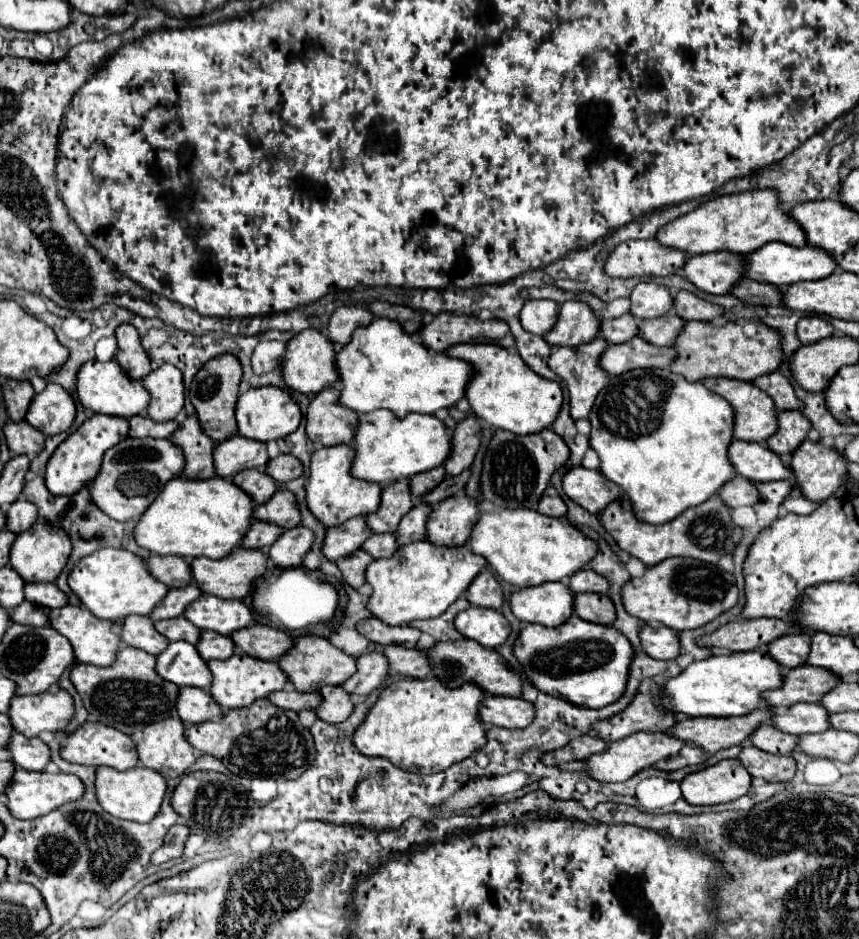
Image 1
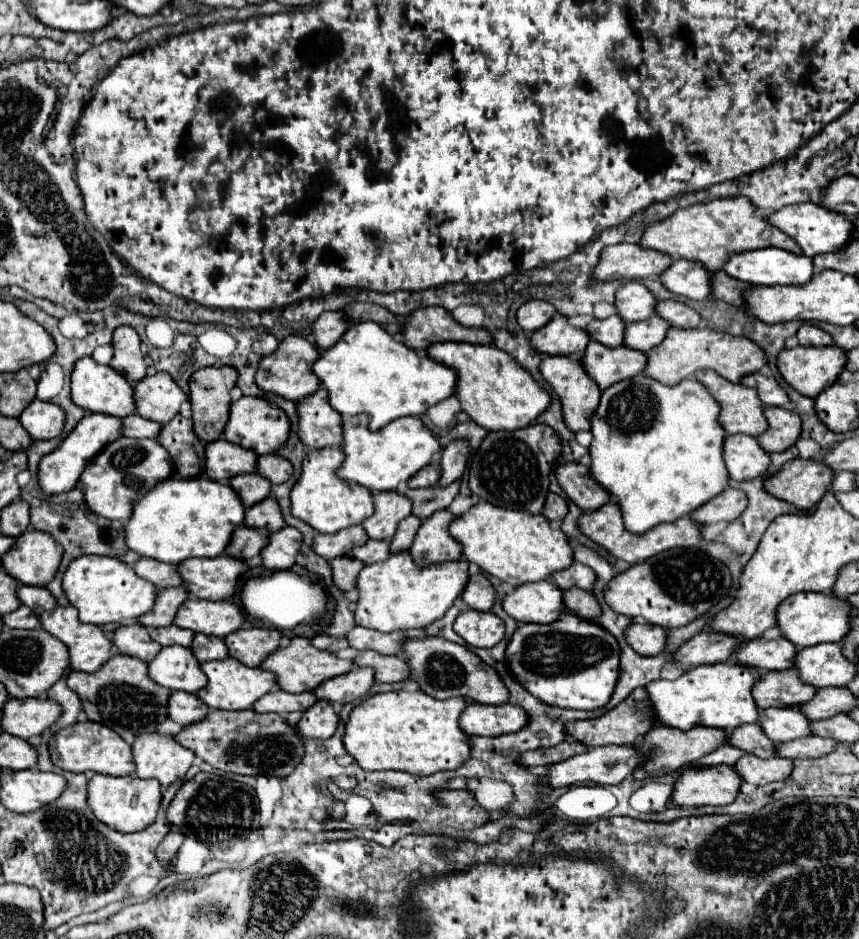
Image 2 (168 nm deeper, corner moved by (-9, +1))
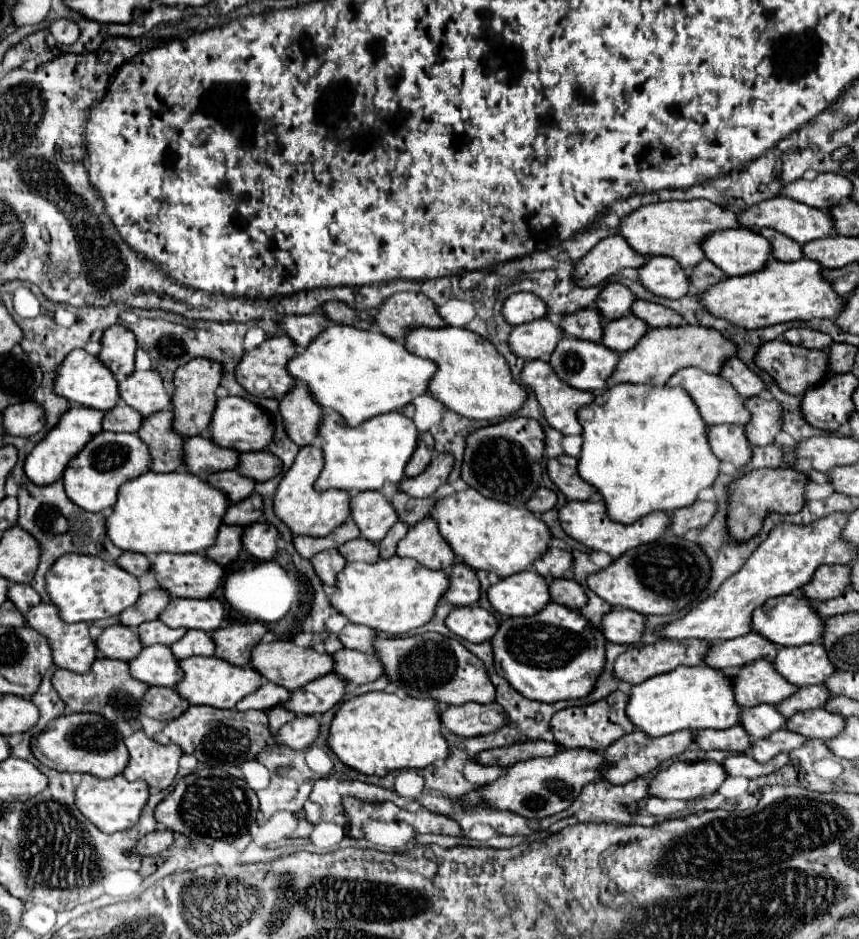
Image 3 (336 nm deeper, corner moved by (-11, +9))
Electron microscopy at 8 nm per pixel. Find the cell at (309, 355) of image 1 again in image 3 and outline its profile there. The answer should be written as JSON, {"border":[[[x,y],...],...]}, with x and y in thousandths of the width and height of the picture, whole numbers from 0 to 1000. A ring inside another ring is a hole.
{"border":[[[322,357],[304,365],[299,372],[288,374],[276,389],[276,406],[292,419],[292,421],[306,421],[306,423],[320,423],[327,425],[339,412],[343,412],[343,404],[334,397],[334,387],[339,380],[346,378],[346,367],[334,357]]]}

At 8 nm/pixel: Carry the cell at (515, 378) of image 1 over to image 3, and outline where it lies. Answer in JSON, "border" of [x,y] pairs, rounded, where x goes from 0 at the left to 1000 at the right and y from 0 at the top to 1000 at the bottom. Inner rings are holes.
{"border":[[[518,348],[516,353],[478,353],[474,372],[488,380],[497,380],[509,387],[509,397],[499,408],[499,416],[525,438],[544,446],[588,446],[602,440],[614,427],[614,414],[595,399],[590,382],[576,372],[576,367],[560,357],[537,350]]]}

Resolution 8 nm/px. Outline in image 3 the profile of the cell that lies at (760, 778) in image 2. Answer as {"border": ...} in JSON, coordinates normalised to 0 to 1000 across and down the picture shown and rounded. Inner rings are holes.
{"border":[[[856,802],[856,804],[846,806],[842,815],[844,815],[844,821],[849,825],[863,825],[863,827],[870,827],[870,830],[879,830],[879,827],[888,827],[888,825],[907,821],[916,810],[919,810],[916,802],[907,802],[893,813],[884,813],[870,802]]]}

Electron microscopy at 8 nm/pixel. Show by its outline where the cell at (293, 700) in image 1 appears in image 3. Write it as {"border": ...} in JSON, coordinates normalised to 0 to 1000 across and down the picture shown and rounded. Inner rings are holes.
{"border":[[[308,725],[306,732],[302,732],[302,736],[288,740],[285,744],[278,747],[278,757],[290,757],[290,755],[306,755],[306,757],[313,757],[322,751],[332,751],[334,747],[339,744],[339,736],[327,732],[327,729],[320,729],[315,725]]]}

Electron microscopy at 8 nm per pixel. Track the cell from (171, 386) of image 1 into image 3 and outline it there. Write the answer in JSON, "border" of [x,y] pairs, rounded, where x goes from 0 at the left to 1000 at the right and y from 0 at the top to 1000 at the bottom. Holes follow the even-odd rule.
{"border":[[[180,393],[157,395],[150,401],[139,404],[139,421],[166,444],[178,442],[180,438],[190,438],[199,429],[199,419]]]}

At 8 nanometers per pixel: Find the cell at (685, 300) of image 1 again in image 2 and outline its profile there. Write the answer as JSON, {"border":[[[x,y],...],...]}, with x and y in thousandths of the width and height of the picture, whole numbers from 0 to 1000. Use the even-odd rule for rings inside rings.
{"border":[[[767,321],[763,325],[763,335],[790,350],[809,350],[816,344],[814,333],[788,321]]]}

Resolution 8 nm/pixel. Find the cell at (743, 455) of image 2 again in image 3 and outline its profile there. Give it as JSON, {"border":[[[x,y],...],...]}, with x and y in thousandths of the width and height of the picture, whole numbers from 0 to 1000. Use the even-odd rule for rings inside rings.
{"border":[[[830,453],[823,465],[828,480],[839,491],[851,491],[858,499],[870,497],[877,487],[877,478],[863,453]]]}

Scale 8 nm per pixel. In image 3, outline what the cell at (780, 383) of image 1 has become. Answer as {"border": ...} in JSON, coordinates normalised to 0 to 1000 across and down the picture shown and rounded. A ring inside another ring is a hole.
{"border":[[[860,380],[849,382],[842,389],[839,399],[844,399],[844,404],[851,406],[856,410],[856,414],[860,416],[860,421],[865,421],[867,425],[879,423],[893,414],[893,408],[879,395],[874,395]]]}

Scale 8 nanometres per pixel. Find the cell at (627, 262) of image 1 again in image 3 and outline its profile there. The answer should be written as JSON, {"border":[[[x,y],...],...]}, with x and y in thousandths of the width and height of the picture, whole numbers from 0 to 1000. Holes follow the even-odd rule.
{"border":[[[714,250],[700,255],[686,272],[669,280],[669,299],[676,306],[693,306],[704,301],[711,293],[728,284],[749,284],[758,272],[746,272],[735,265],[735,261],[723,252]]]}

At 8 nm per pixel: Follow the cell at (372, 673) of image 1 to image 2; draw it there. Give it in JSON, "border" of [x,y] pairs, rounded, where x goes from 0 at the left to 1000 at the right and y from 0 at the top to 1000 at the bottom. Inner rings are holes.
{"border":[[[411,710],[406,717],[397,721],[388,721],[371,732],[364,734],[364,740],[369,747],[381,747],[381,749],[411,749],[418,747],[427,740],[432,729],[437,727],[434,712],[430,710]]]}

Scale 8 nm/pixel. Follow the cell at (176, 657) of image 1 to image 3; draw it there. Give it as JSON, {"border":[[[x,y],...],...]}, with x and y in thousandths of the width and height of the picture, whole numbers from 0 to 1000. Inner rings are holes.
{"border":[[[192,687],[169,689],[157,702],[150,704],[150,710],[157,723],[173,729],[204,732],[215,721],[199,689]],[[187,725],[197,725],[197,727],[187,727]]]}

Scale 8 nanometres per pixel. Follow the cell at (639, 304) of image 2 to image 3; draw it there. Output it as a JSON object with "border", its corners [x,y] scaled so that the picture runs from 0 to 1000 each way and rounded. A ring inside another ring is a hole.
{"border":[[[718,299],[707,301],[695,318],[695,327],[704,340],[721,340],[732,335],[737,323],[739,323],[739,312]]]}

